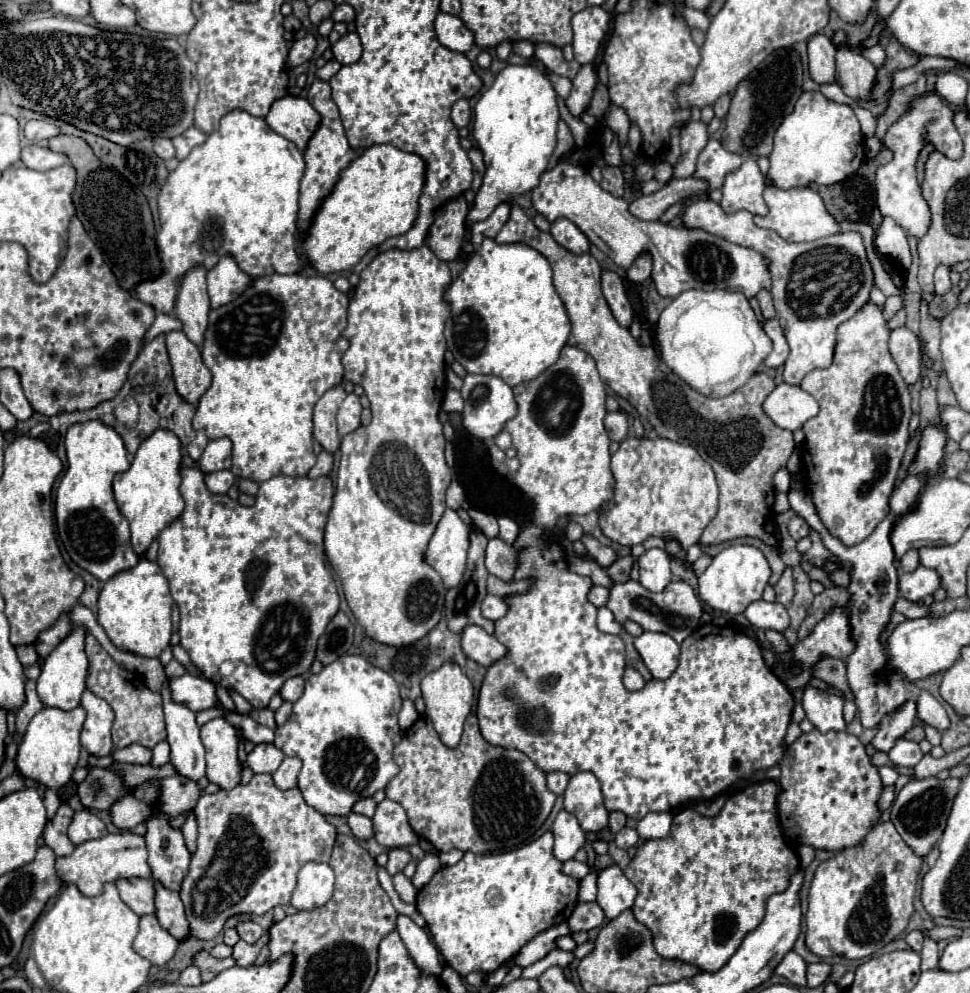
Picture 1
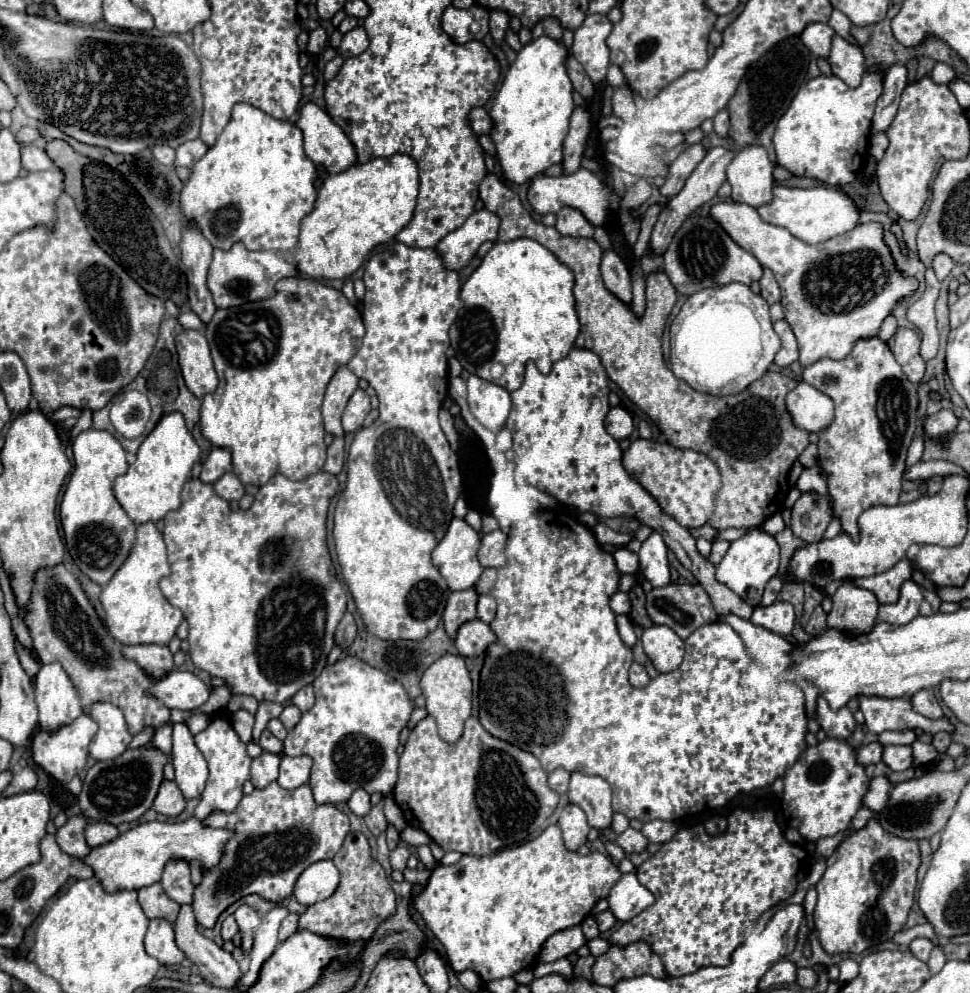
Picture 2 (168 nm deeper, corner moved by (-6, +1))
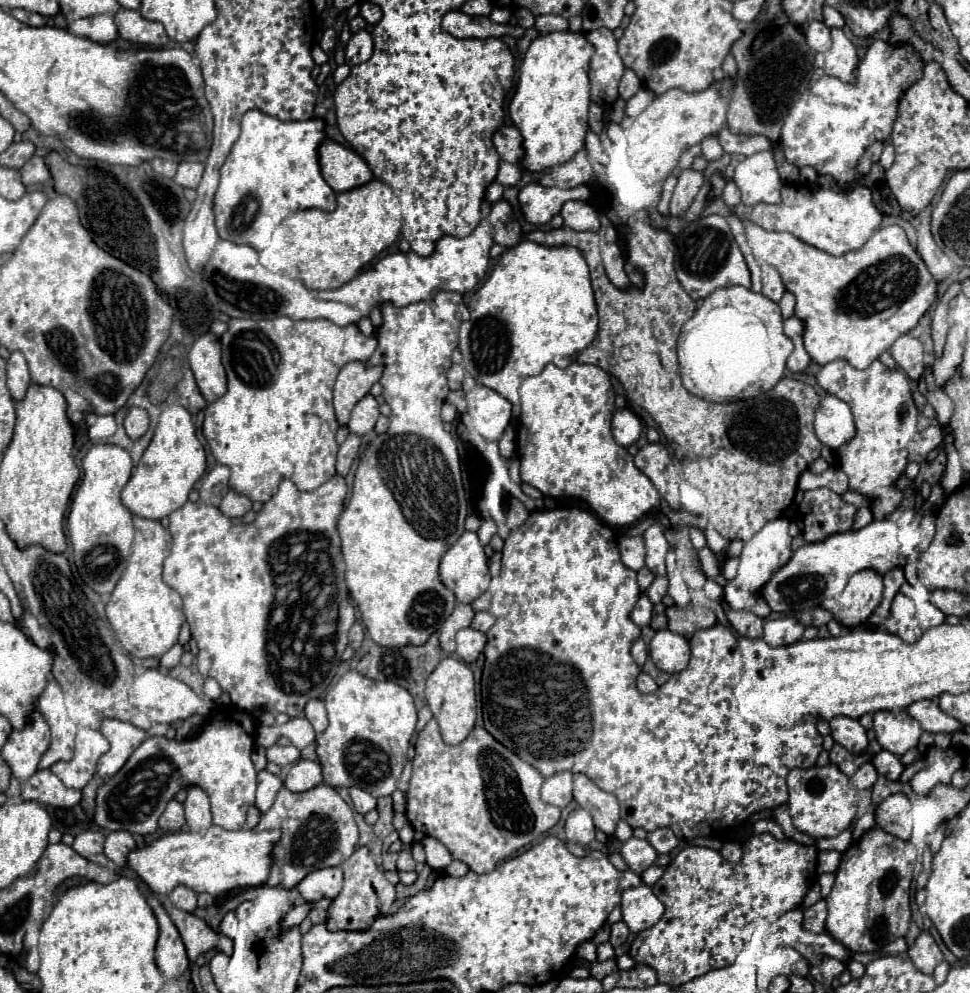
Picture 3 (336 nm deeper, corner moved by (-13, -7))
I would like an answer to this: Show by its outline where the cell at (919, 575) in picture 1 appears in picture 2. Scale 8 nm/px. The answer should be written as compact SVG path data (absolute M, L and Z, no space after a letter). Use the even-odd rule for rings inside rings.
M913 580L903 582L901 594L897 604L883 604L879 606L879 622L889 622L889 624L909 624L917 614L919 614L919 604L923 602L923 590L919 584Z

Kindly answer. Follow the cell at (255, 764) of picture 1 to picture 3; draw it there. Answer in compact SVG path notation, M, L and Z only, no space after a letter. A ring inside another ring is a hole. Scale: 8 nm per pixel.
M260 770L258 772L258 790L256 790L256 806L260 808L260 812L266 812L272 802L274 796L278 794L278 790L282 788L282 780L276 774L270 774L268 770Z

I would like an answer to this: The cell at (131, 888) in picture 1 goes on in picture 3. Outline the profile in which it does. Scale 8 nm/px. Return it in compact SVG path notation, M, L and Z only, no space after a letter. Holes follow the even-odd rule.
M170 902L166 904L166 908L184 940L184 946L186 946L192 962L196 960L196 956L200 956L202 952L212 950L212 948L222 950L226 956L232 956L234 948L232 948L230 938L214 932L204 920L200 920L198 916L194 916L190 912L182 912L180 908L174 908L174 904L170 904Z

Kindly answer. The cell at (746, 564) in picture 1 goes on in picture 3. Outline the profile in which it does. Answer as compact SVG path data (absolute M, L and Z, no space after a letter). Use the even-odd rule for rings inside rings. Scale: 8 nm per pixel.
M788 518L770 520L770 522L766 522L766 526L760 532L756 532L748 542L744 542L736 582L740 586L748 588L754 596L758 596L762 584L766 584L766 580L770 580L770 576L776 572L776 568L786 564L786 560L790 560L790 556L792 556L792 538L788 534L788 524L790 524Z

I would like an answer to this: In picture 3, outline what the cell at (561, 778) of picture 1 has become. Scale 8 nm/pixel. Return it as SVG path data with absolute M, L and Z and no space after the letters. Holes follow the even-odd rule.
M558 772L544 780L542 784L542 800L548 804L554 804L558 808L564 808L572 802L572 774L570 772Z

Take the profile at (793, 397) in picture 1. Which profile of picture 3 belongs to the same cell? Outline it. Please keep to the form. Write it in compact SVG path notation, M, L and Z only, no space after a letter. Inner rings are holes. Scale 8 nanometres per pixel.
M832 394L824 396L822 404L818 406L818 412L816 412L814 430L822 444L826 444L834 450L840 448L856 432L850 406Z

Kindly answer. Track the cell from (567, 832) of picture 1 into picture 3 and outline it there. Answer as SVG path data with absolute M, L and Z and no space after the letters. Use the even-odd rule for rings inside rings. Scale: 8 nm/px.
M584 808L572 810L570 816L566 818L564 836L566 836L568 842L576 842L576 844L582 844L582 846L592 842L594 836L596 836L596 828L594 828L590 812L586 812Z

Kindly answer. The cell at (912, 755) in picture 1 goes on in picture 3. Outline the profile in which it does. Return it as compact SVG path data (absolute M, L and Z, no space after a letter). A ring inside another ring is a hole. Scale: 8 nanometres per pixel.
M888 750L878 752L878 754L874 756L872 764L876 766L878 774L880 774L880 776L886 776L888 780L900 780L900 774L902 774L902 770L904 770L904 764L900 762L900 758L894 756L894 754L888 752Z

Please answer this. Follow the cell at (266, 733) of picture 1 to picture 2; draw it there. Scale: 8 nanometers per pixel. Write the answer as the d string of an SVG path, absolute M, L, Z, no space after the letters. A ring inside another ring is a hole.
M265 730L265 732L261 734L259 746L261 746L263 750L267 750L267 752L273 752L273 754L281 754L281 750L283 750L281 740L277 740L269 730Z

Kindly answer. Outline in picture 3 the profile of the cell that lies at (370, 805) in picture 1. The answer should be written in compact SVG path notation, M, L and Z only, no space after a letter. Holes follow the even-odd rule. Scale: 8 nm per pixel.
M354 786L350 788L350 798L352 798L352 804L354 804L354 810L360 812L360 814L366 814L370 810L376 808L376 798L372 794L368 794L366 790Z

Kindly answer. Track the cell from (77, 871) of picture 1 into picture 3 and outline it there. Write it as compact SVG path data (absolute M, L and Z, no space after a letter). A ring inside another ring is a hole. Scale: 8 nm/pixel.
M210 826L206 832L168 832L144 848L130 852L126 866L138 872L140 880L146 882L152 892L162 896L168 896L178 884L196 892L220 896L236 888L260 886L266 882L272 864L272 848L280 840L280 834L280 830L254 832L248 828L230 832L218 826Z

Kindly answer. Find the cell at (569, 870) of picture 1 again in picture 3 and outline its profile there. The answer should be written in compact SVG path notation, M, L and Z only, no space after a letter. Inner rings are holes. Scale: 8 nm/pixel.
M651 866L641 874L641 880L648 886L653 886L663 875L665 867Z

